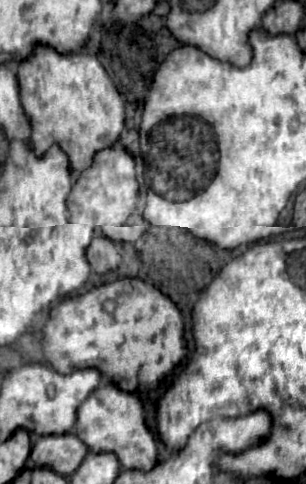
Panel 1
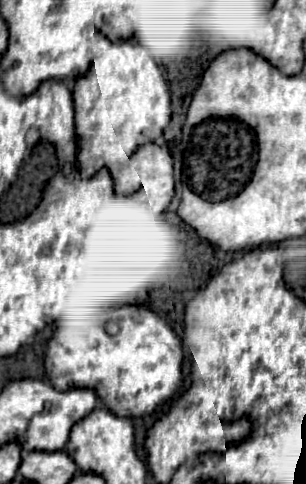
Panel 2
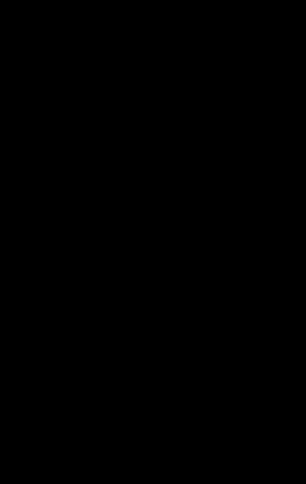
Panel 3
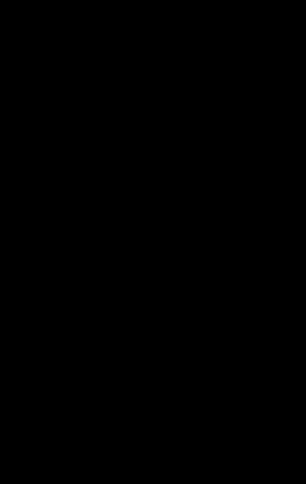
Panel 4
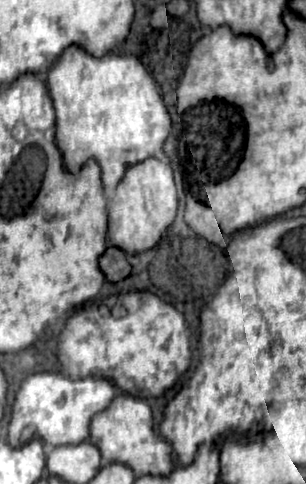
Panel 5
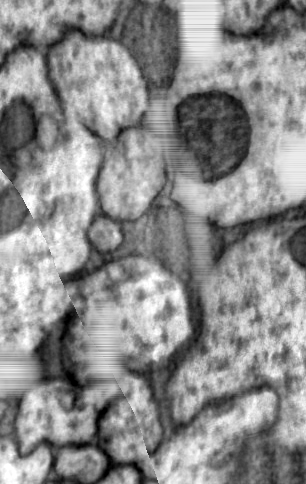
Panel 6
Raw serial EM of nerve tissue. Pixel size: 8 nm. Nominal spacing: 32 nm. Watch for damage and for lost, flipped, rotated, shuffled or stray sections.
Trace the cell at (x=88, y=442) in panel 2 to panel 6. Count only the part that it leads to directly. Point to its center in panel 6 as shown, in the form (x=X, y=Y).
(x=132, y=432)

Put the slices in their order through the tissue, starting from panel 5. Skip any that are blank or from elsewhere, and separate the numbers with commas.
5, 2, 1, 6

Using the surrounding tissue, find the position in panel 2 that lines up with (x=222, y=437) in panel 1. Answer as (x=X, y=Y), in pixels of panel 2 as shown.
(x=211, y=471)

